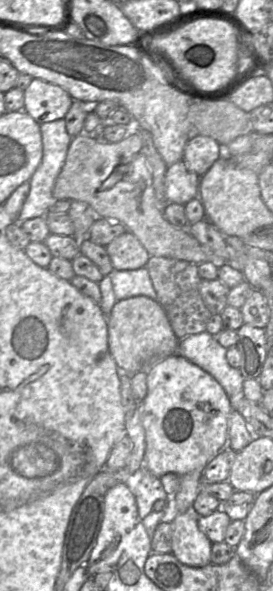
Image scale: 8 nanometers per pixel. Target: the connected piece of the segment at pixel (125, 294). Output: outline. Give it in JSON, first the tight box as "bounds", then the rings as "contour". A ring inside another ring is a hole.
{"bounds":[109,267,157,302],"contour":[[[146,267],[135,270],[113,270],[109,275],[116,302],[134,296],[147,296],[157,301],[157,294]]]}

